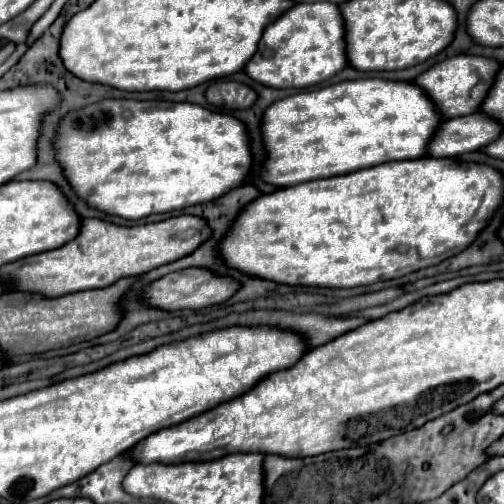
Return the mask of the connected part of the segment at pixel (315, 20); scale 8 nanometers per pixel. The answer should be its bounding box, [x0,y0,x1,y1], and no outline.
[246,3,348,89]

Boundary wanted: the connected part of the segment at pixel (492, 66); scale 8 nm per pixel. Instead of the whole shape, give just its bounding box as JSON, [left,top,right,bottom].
[414,55,502,119]

